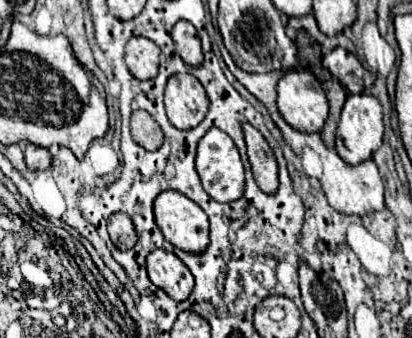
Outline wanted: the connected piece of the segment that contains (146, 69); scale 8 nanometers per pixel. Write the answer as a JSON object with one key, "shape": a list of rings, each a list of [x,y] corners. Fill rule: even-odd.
{"shape":[[[131,38],[125,46],[125,64],[137,80],[151,80],[159,74],[159,46],[147,38]]]}

